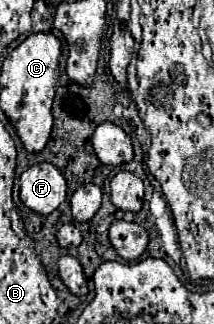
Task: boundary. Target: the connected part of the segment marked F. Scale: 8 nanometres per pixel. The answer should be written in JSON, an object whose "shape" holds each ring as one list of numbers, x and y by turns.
{"shape":[[43,162,27,168,21,178,21,200,37,214,51,214,67,196,67,182,57,166]]}

